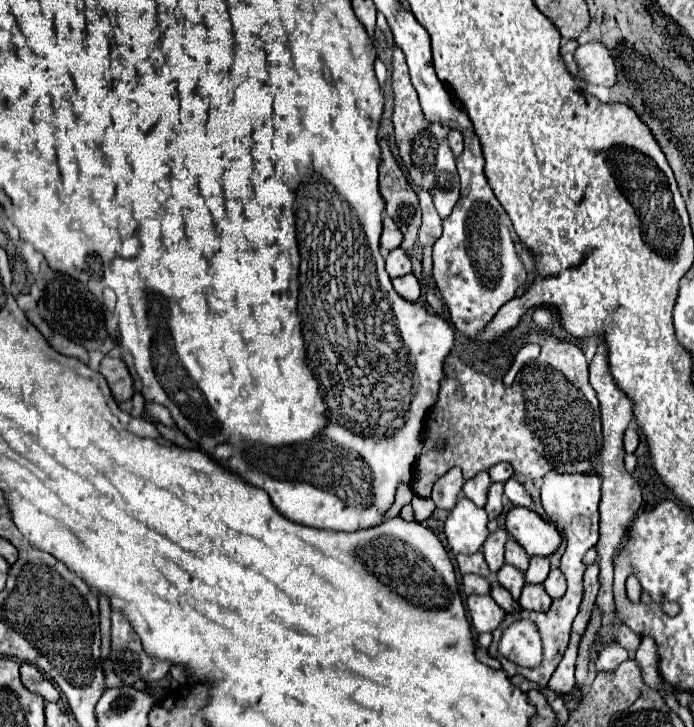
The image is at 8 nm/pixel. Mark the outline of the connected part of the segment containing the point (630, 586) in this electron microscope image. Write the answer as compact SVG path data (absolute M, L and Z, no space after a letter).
M631 575L628 577L628 579L626 581L626 592L627 592L628 598L633 603L640 602L642 587L641 587L638 579L636 578L636 576Z

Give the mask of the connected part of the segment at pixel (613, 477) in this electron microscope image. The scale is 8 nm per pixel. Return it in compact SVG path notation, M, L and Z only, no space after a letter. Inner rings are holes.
M599 338L597 342L597 354L593 358L593 362L589 364L589 382L599 398L601 404L601 422L603 422L603 448L601 448L601 478L603 478L603 496L601 496L601 538L597 542L597 550L599 550L599 568L601 568L601 590L597 596L597 608L605 614L613 614L615 610L615 600L613 600L613 556L619 548L619 544L623 542L623 538L627 536L627 528L629 524L635 520L635 514L641 506L641 488L637 484L637 480L625 470L623 458L625 458L625 450L623 450L623 434L633 418L633 404L627 400L627 396L623 396L623 392L619 392L619 388L615 388L609 364L607 364L607 344L603 338Z

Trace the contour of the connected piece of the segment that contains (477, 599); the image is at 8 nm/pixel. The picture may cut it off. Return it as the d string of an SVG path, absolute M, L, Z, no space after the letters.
M467 596L467 608L471 622L479 634L493 632L505 616L505 612L495 604L491 596Z

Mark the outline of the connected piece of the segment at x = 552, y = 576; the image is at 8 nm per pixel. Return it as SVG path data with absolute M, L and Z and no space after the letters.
M553 568L549 572L549 576L547 576L547 580L543 582L543 586L545 586L545 590L547 590L547 594L551 598L561 598L565 594L565 588L567 588L567 582L565 582L563 572L559 568Z

